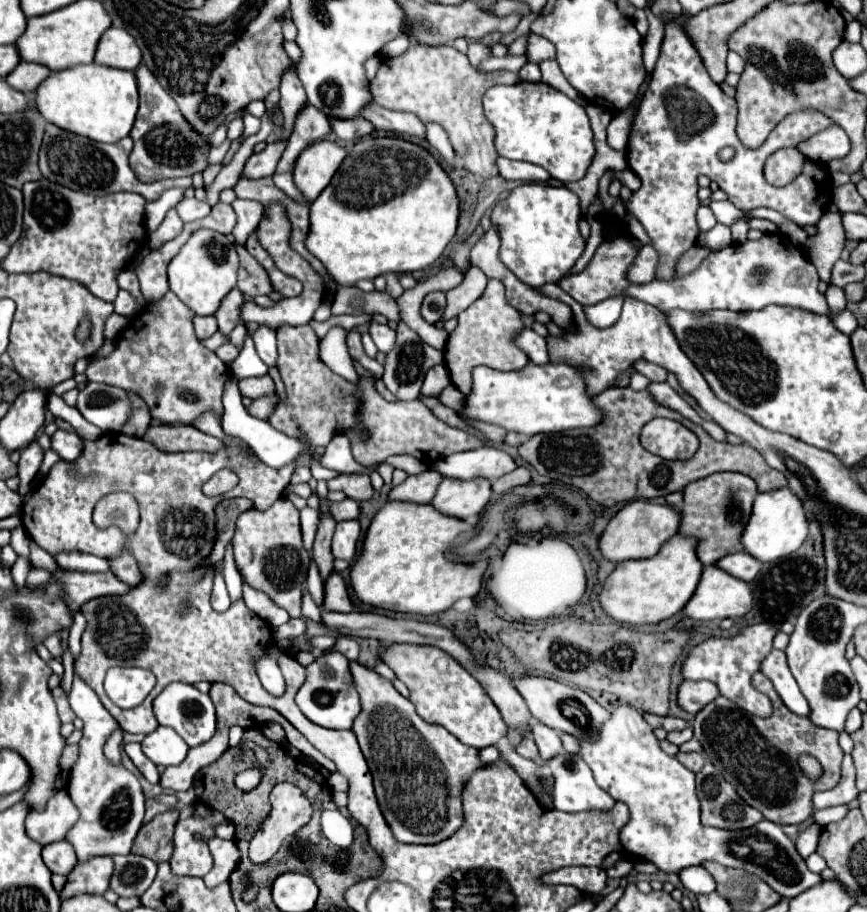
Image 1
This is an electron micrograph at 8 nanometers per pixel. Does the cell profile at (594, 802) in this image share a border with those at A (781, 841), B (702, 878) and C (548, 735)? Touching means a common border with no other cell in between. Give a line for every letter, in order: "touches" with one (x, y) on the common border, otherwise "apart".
A: touches (595, 778)
B: apart
C: touches (554, 755)

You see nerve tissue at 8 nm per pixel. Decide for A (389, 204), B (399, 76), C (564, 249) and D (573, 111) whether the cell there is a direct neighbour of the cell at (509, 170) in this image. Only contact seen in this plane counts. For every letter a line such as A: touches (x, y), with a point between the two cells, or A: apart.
A: apart
B: touches (497, 166)
C: touches (533, 181)
D: touches (527, 162)

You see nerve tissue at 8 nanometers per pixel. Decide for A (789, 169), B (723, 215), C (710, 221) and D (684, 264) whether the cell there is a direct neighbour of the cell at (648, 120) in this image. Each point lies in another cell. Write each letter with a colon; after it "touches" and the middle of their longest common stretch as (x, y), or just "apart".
A: touches (765, 162)
B: touches (735, 206)
C: touches (696, 220)
D: touches (680, 257)

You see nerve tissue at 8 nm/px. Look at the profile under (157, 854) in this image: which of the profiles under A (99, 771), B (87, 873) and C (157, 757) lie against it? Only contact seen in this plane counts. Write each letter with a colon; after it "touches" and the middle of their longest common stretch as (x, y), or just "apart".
A: touches (135, 837)
B: apart
C: apart

